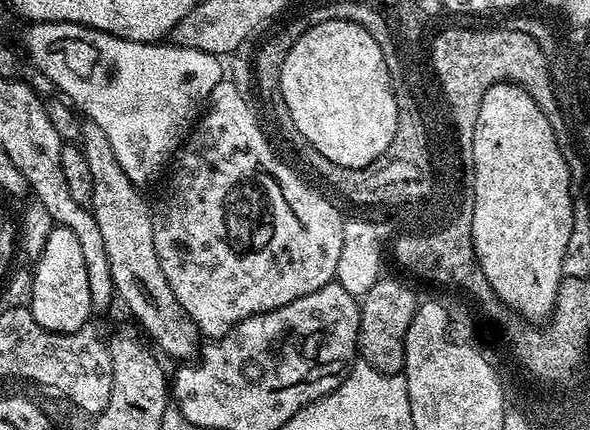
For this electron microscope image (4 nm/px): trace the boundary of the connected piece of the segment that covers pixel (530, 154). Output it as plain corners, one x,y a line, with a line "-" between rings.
502,83
492,85
480,102
479,117
476,118
474,137
472,138
472,154
474,155
474,209
471,218
471,237
474,240
475,257
480,270
491,283
492,290
499,295
503,303
523,319
531,322
542,322
554,311
554,303
558,298
558,287
562,281
562,259
564,249
568,246
568,234
572,234
572,218
574,217
574,198
570,195
570,171
562,153
562,145
557,132
552,130
548,118
536,106
536,102
518,84

